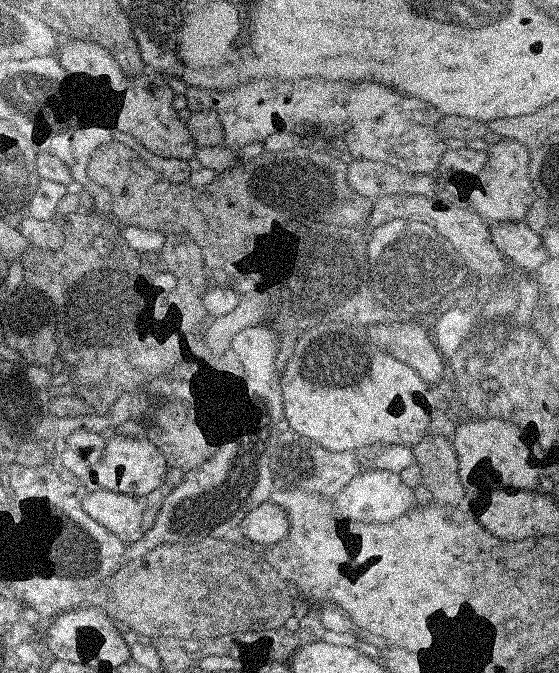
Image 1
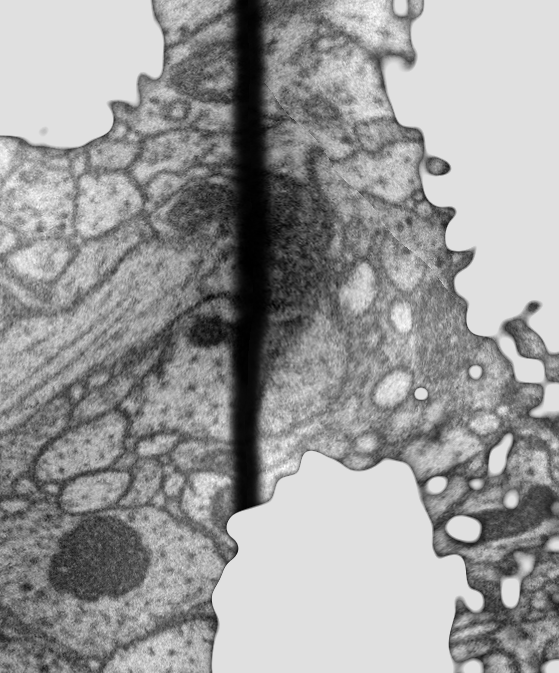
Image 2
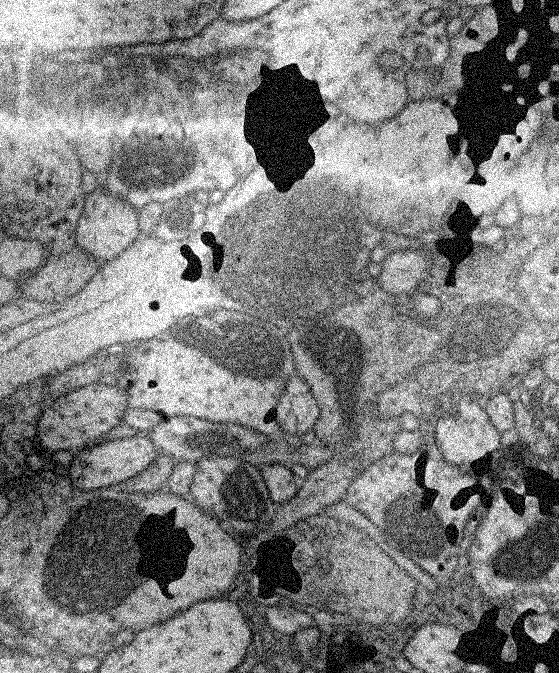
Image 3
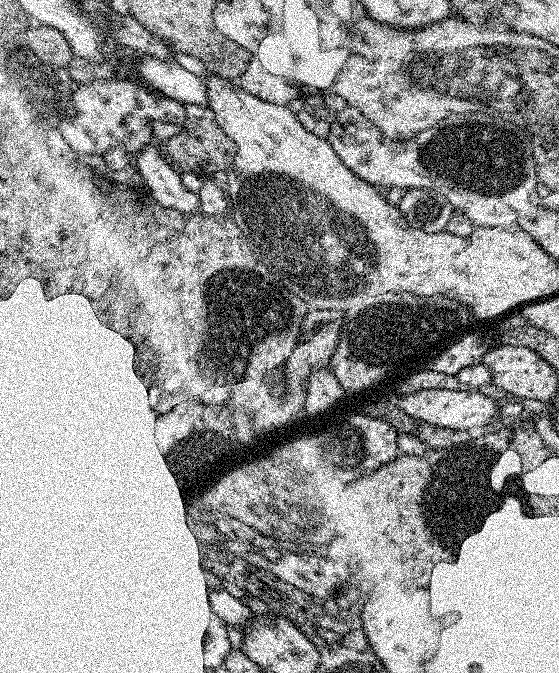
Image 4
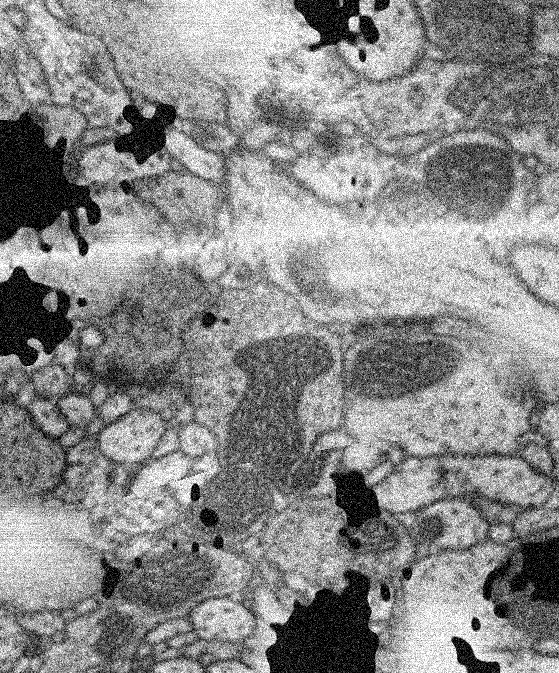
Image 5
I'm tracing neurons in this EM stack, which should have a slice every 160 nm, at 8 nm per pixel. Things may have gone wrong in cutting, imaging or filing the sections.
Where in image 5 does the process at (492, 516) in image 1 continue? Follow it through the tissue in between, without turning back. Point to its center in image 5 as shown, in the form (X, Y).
(418, 481)

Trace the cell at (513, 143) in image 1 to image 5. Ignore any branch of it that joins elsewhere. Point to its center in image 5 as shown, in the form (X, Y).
(552, 277)

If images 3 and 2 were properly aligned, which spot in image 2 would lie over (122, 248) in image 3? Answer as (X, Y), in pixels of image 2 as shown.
(130, 241)

